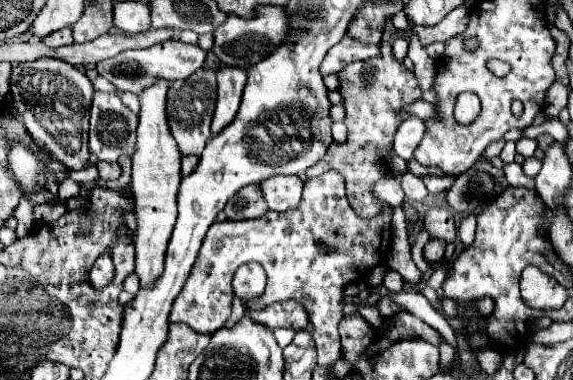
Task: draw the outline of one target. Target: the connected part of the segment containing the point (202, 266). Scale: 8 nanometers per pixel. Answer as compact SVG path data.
M330 170L314 178L304 180L304 194L296 208L286 212L266 212L262 218L240 222L214 222L202 242L196 266L178 294L170 322L186 324L200 334L212 334L224 326L230 316L232 274L244 262L256 260L268 274L266 290L260 298L245 301L245 308L262 310L270 302L298 300L314 326L312 338L318 350L318 364L334 364L340 356L338 324L344 318L344 288L356 282L366 270L374 268L382 258L384 230L388 230L392 210L382 220L356 218L346 198L344 178Z

